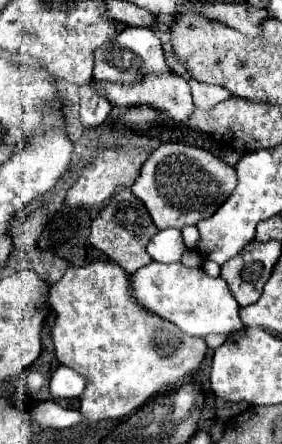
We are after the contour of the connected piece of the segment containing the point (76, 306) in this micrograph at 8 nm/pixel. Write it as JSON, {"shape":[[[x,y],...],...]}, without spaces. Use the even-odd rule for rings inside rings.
{"shape":[[[92,262],[80,268],[68,268],[66,274],[50,288],[50,306],[56,312],[52,326],[52,344],[56,358],[62,366],[68,366],[86,378],[86,390],[80,396],[80,412],[86,422],[114,420],[128,416],[134,408],[140,408],[152,400],[160,390],[176,386],[184,376],[198,370],[206,354],[202,338],[184,336],[166,320],[150,316],[146,310],[134,304],[128,288],[128,274],[114,262]]]}

